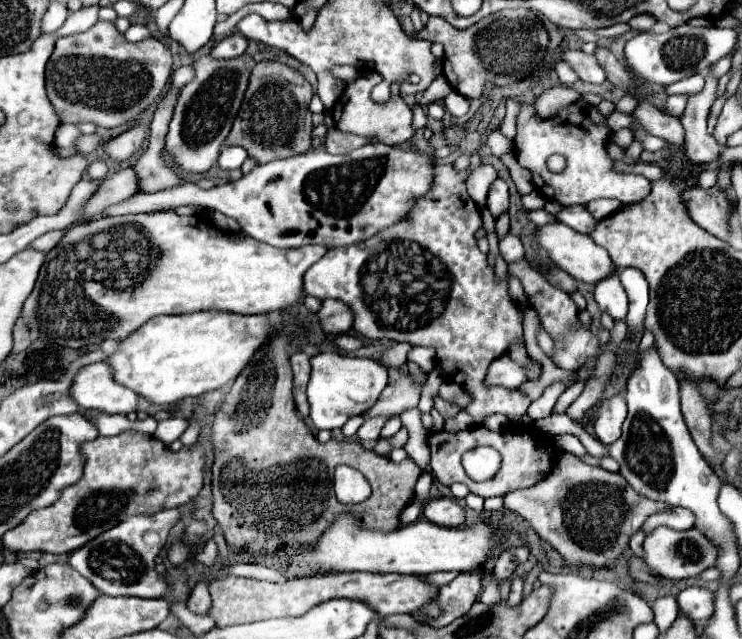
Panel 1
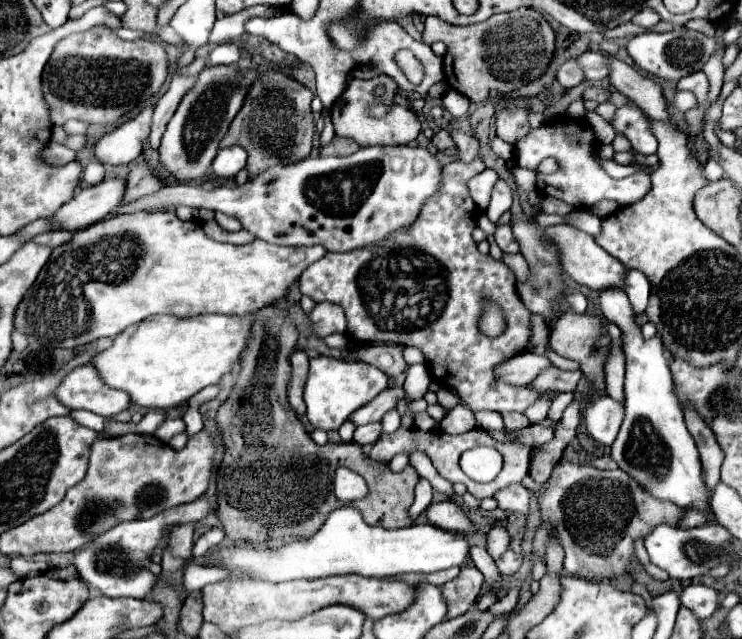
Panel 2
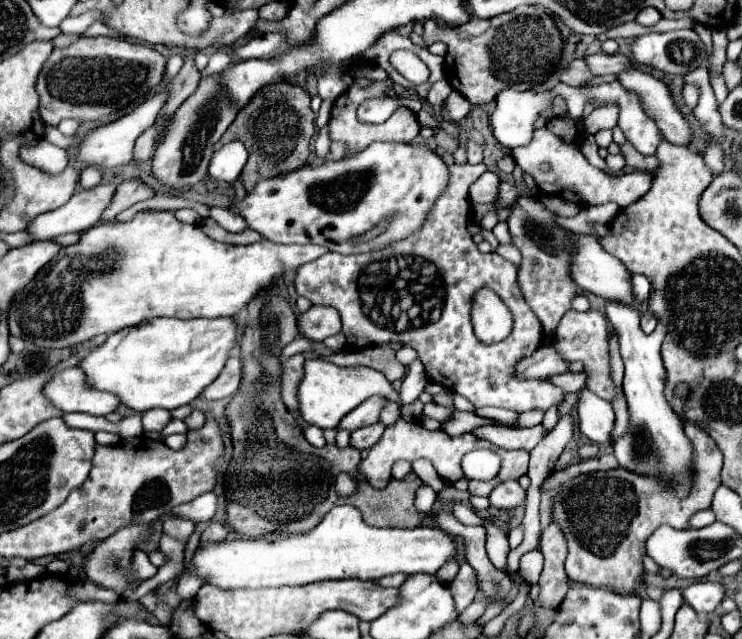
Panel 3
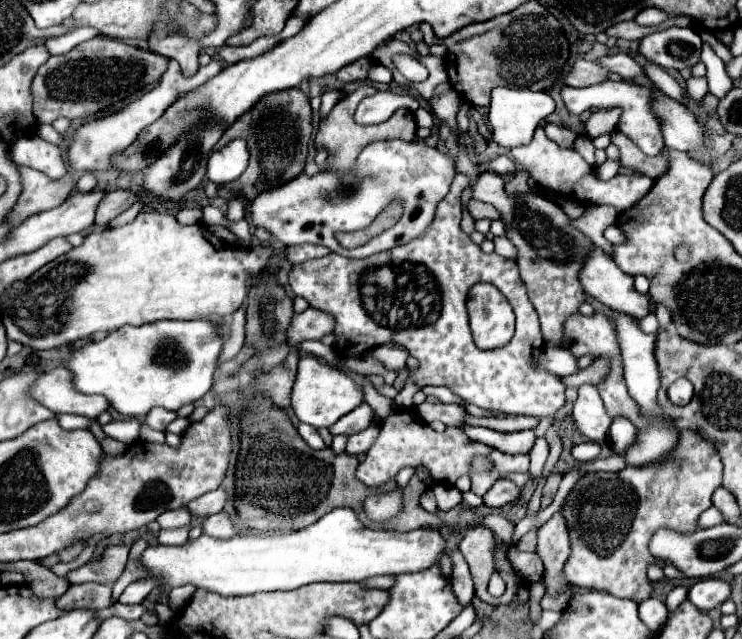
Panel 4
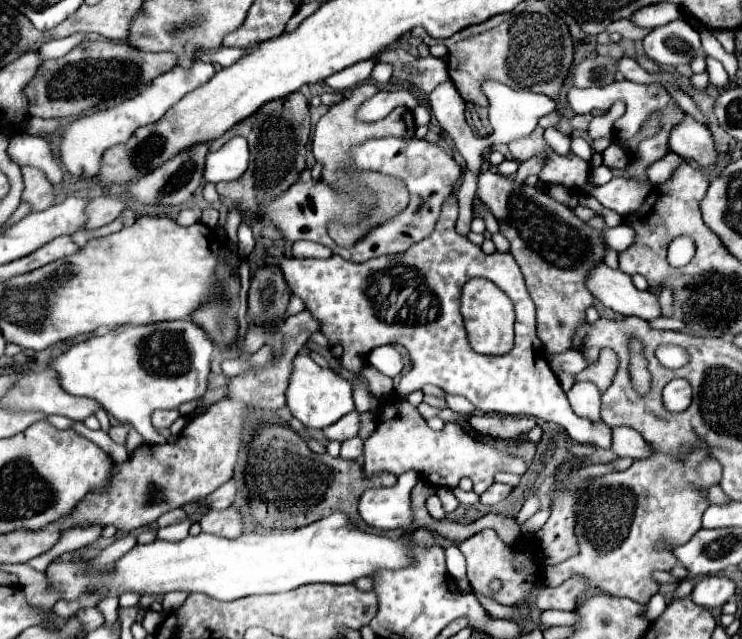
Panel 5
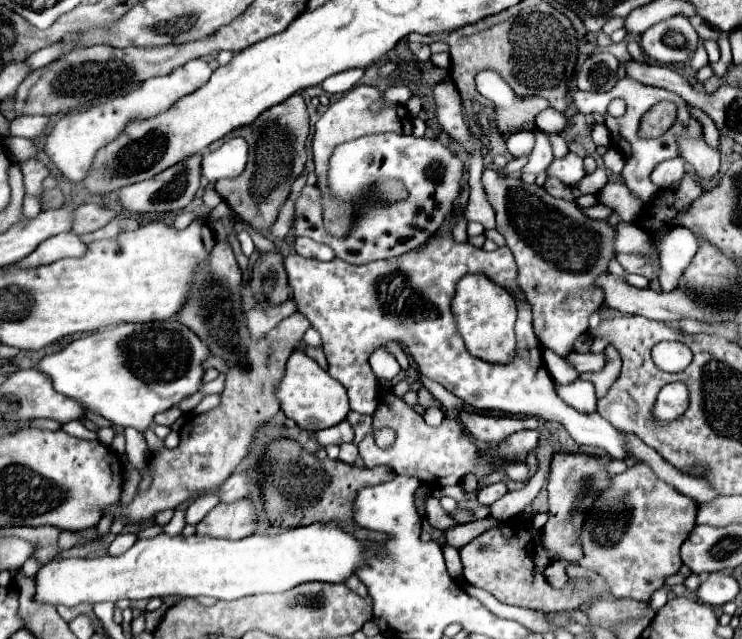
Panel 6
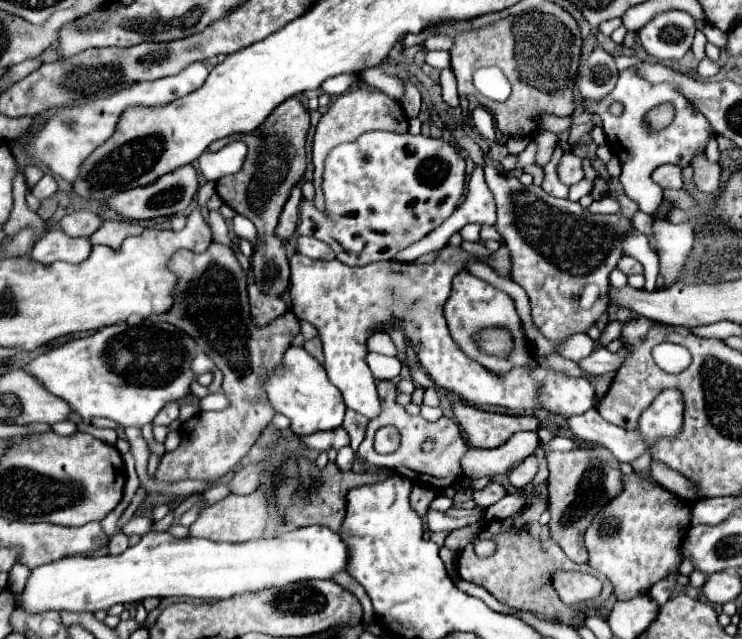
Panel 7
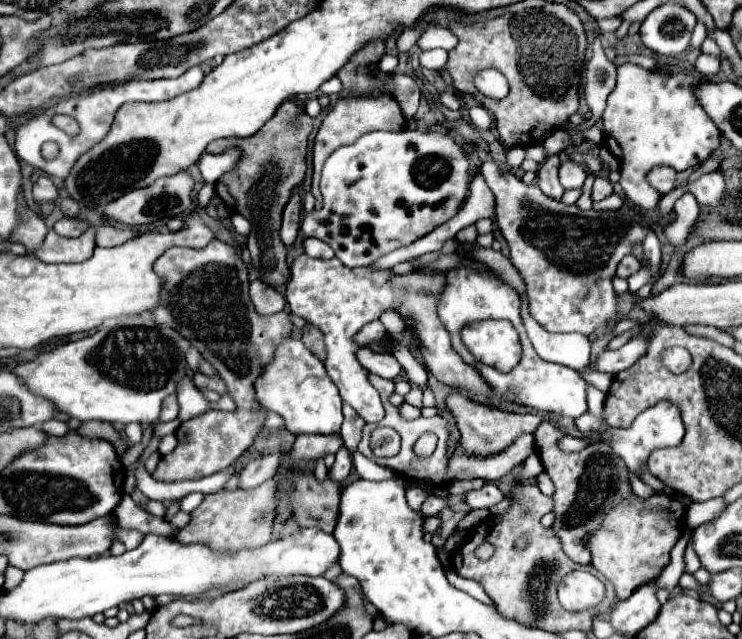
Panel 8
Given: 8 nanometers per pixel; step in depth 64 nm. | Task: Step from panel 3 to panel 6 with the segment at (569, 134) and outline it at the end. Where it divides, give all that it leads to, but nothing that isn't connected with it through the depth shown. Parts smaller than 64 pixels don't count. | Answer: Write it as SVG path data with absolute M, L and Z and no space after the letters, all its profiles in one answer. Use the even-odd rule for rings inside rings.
M548 134L552 140L552 148L554 148L554 158L562 158L568 152L568 144L560 134Z

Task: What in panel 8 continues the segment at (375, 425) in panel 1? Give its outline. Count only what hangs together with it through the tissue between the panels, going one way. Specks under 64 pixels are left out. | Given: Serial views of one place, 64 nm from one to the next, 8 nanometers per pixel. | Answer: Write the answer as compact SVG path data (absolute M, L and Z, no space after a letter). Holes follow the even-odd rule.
M342 446L342 448L338 450L338 454L336 454L336 462L334 462L334 466L330 468L328 476L330 476L330 480L334 480L334 482L344 482L344 480L348 478L350 470L352 470L352 456L350 456L348 448Z

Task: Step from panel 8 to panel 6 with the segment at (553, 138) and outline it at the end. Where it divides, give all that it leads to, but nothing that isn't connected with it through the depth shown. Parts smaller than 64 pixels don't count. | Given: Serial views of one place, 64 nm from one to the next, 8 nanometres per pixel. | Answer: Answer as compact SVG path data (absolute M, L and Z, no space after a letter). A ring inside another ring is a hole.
M538 130L536 132L536 146L530 154L530 162L522 168L522 172L532 172L532 174L538 174L538 172L544 172L552 162L552 146L550 146L550 140L548 136Z

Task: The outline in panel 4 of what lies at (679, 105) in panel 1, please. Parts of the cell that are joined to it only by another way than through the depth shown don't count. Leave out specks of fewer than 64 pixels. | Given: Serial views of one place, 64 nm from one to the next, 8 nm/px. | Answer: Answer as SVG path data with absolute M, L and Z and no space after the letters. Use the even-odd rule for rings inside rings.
M688 78L688 90L686 94L692 98L692 100L702 100L706 94L708 94L708 80L706 78Z

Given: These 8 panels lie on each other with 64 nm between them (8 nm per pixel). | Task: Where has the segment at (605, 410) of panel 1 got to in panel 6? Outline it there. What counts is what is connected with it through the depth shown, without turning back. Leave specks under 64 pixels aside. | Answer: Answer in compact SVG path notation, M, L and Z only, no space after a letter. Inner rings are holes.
M574 380L570 384L558 384L556 382L556 392L558 396L574 410L578 412L594 412L596 410L596 394L594 394L594 386L592 382L586 380Z

